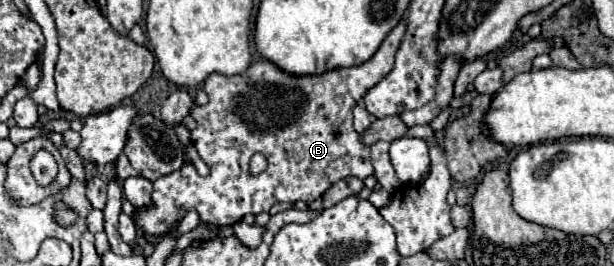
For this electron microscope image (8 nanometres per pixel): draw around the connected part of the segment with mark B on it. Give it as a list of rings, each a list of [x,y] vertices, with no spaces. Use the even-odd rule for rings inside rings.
[[[403,17],[397,27],[389,31],[377,53],[355,67],[347,69],[335,69],[327,71],[323,75],[315,77],[293,77],[277,69],[269,61],[257,61],[249,65],[249,69],[241,75],[219,75],[211,73],[205,79],[205,93],[209,95],[209,103],[203,107],[193,107],[191,117],[195,111],[197,127],[191,131],[191,139],[197,145],[201,159],[209,165],[209,175],[199,177],[197,171],[187,163],[179,171],[165,175],[153,183],[153,203],[147,209],[137,209],[133,213],[133,219],[143,227],[143,231],[149,231],[153,235],[165,235],[175,221],[183,219],[189,209],[195,209],[203,223],[215,223],[215,225],[233,225],[241,221],[247,213],[259,215],[263,211],[269,211],[275,203],[293,203],[293,201],[305,201],[311,205],[323,193],[329,189],[331,183],[345,179],[345,177],[359,177],[367,179],[373,175],[373,165],[369,161],[369,147],[359,141],[359,133],[353,129],[353,105],[371,89],[383,75],[387,75],[395,63],[395,51],[399,49],[399,43],[405,35],[407,19]],[[255,153],[263,153],[267,157],[267,169],[251,177],[249,175],[249,159]]]

